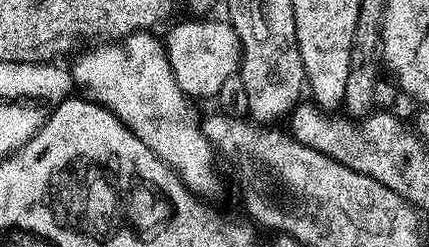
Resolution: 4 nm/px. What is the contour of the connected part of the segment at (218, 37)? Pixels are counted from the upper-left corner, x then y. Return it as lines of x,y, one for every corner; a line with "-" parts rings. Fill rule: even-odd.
188,18
185,24
176,24
168,32
166,51
174,78
185,96
210,96
216,98
223,90
226,78
240,67
240,39
227,19

